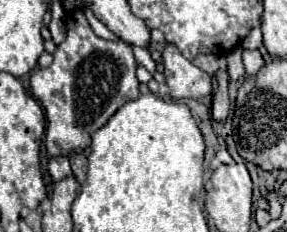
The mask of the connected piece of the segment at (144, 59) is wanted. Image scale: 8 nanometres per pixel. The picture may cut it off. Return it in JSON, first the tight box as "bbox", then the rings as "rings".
{"bbox":[133,47,157,73],"rings":[[[133,47],[133,51],[135,51],[135,59],[137,59],[139,65],[143,65],[149,73],[155,73],[155,71],[157,71],[157,65],[155,65],[155,61],[151,59],[151,55],[149,55],[147,49],[143,49],[143,47]]]}

